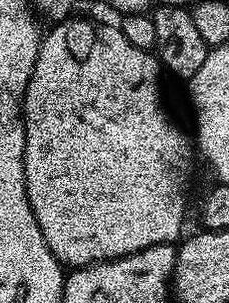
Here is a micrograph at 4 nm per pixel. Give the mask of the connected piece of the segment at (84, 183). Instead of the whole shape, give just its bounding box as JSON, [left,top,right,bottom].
[23,17,195,269]

